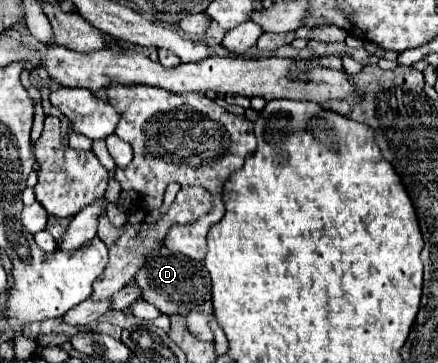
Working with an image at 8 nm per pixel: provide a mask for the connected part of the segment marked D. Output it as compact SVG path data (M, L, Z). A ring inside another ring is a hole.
M160 245L146 255L146 265L142 265L142 269L134 275L134 283L142 289L142 299L146 303L154 305L164 315L184 317L190 333L194 333L194 337L200 337L200 341L214 341L214 333L210 329L210 317L214 315L210 291L212 285L204 263L192 261L182 253L168 251L164 245Z

